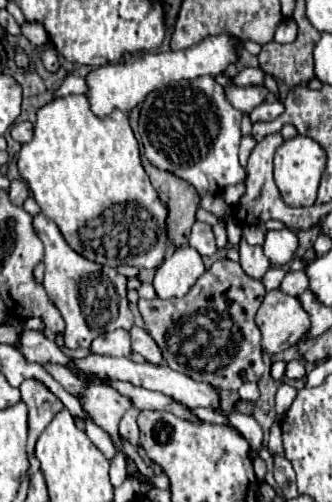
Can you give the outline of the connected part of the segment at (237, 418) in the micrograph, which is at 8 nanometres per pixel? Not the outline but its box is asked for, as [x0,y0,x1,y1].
[214,408,262,452]

